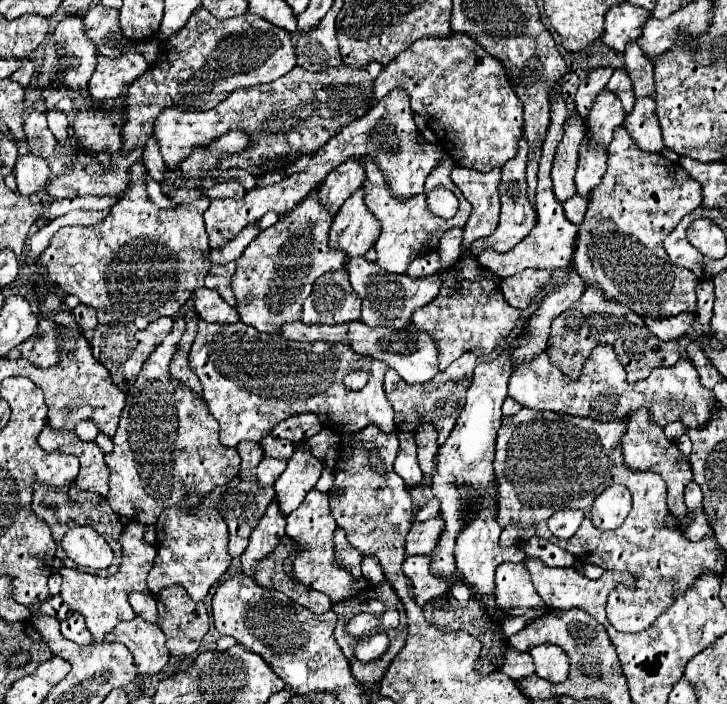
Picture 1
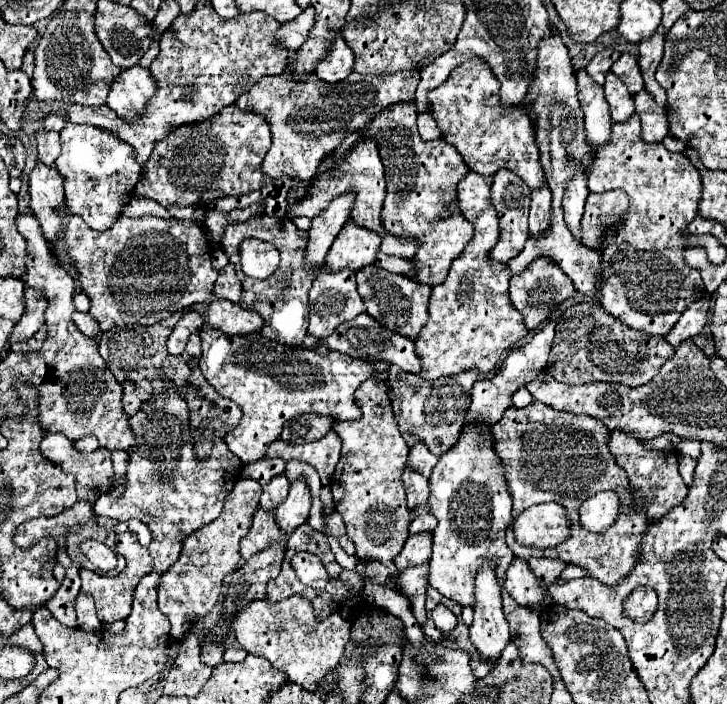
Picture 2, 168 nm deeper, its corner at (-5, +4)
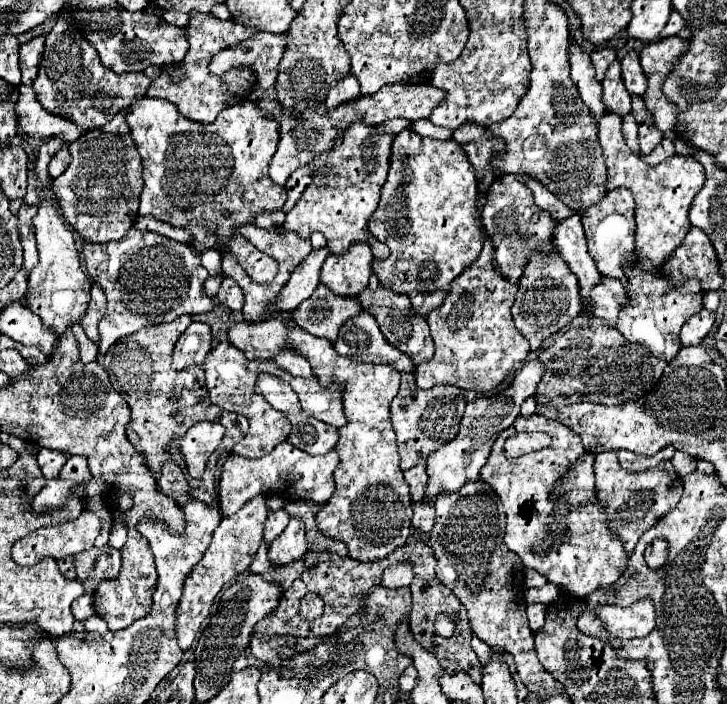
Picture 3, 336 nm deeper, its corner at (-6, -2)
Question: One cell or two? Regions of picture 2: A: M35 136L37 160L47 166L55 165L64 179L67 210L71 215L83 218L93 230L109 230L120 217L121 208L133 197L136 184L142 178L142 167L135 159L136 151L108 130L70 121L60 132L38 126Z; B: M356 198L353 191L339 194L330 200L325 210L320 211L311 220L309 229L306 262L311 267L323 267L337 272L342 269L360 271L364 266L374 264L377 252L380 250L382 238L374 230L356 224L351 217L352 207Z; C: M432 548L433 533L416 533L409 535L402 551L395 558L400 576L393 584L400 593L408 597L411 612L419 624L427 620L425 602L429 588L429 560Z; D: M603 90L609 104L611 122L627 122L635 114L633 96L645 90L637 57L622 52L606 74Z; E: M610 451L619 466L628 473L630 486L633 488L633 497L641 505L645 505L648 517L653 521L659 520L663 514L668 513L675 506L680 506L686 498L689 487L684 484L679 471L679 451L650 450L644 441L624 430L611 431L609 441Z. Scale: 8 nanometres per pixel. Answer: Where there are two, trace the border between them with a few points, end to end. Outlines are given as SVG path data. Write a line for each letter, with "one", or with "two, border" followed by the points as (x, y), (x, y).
A: two, border (59, 132), (60, 150), (54, 160), (55, 164)
B: two, border (351, 217), (343, 224), (327, 249), (324, 265)
C: two, border (428, 563), (411, 565), (400, 571)
D: two, border (611, 70), (624, 84), (632, 97)
E: one

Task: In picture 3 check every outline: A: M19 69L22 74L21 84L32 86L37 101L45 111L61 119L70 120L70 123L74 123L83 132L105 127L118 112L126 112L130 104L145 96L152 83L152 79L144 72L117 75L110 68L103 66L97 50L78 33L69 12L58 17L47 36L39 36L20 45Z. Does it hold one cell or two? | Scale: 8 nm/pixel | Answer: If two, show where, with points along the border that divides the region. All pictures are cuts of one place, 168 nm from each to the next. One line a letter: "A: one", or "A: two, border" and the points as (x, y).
A: two, border (46, 36), (42, 57), (32, 85)

